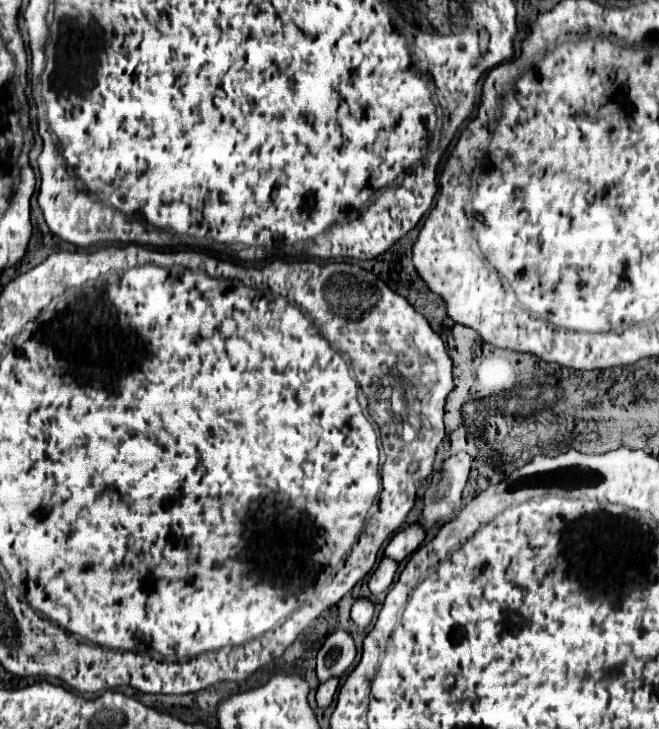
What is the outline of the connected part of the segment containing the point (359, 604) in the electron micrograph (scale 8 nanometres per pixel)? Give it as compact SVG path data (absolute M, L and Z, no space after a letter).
M366 598L356 600L356 604L352 606L352 620L360 632L364 632L368 628L368 624L372 622L372 616L374 616L374 604Z

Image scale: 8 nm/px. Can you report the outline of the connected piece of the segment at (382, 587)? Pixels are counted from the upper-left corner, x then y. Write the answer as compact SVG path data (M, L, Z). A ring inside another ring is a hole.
M382 558L374 574L370 576L370 582L368 582L370 592L386 592L396 576L396 568L398 568L396 562L392 562L390 558Z

